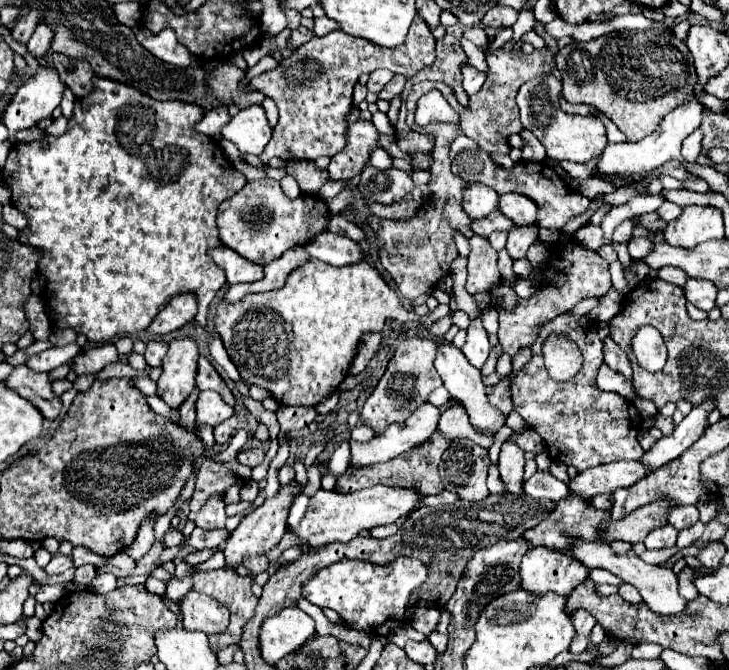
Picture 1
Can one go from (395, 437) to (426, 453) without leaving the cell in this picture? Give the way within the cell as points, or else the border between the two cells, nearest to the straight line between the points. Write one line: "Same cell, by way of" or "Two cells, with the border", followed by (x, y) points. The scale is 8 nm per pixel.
Two cells, with the border (370, 468), (380, 463), (387, 463), (412, 450), (415, 446), (421, 445), (425, 440), (429, 439), (429, 436), (433, 435), (433, 432), (438, 430)

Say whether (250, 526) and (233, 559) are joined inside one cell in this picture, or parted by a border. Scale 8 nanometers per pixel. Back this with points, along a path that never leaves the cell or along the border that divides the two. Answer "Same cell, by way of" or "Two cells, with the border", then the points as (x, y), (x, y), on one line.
Same cell, by way of (235, 540)

